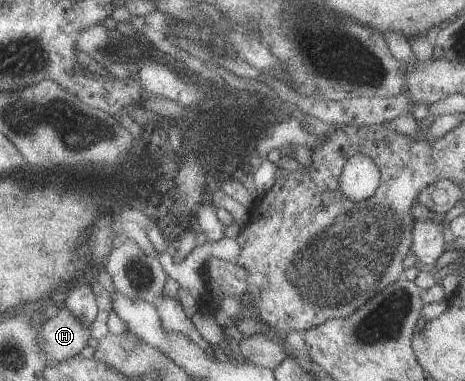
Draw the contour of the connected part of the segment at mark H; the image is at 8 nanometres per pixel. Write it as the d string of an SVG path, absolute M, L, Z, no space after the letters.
M68 307L53 311L41 330L41 348L49 363L63 362L81 356L92 338L85 326Z

